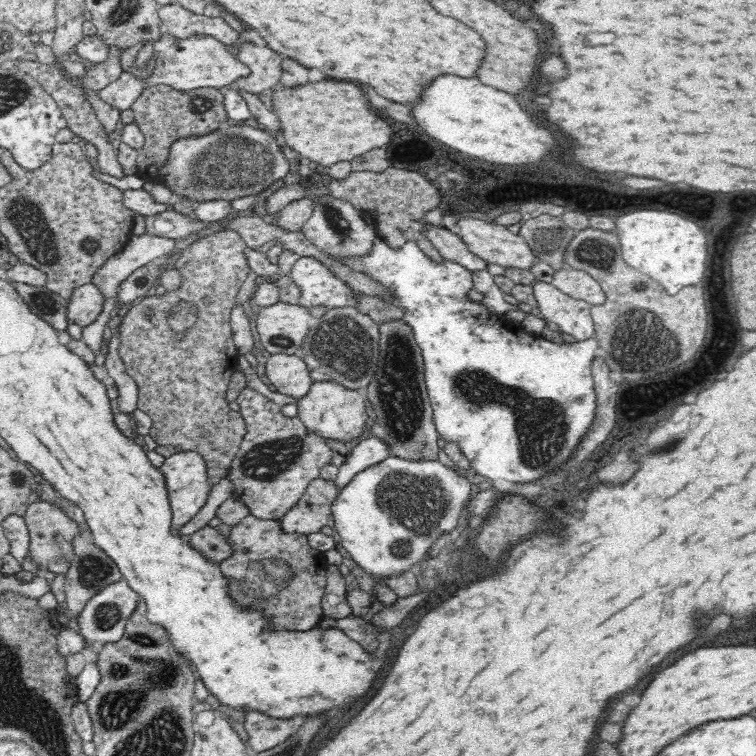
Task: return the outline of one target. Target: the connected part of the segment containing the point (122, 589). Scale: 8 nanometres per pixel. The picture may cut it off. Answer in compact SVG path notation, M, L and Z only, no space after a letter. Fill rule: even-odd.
M122 578L120 582L109 584L96 596L86 603L84 610L76 618L80 628L80 634L84 636L85 644L95 642L117 643L125 635L125 626L128 619L133 615L137 606L142 604L140 595L134 592L130 585Z

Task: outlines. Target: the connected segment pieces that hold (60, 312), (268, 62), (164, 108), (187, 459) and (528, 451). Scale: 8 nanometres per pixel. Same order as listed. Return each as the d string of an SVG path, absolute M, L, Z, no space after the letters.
M9 280L10 284L18 291L20 297L28 304L30 310L45 320L56 331L64 331L70 323L66 320L66 302L56 293L44 286L32 286Z
M247 40L237 47L235 55L251 70L251 73L236 81L235 87L254 94L273 90L279 85L282 76L282 55L270 47L256 45Z
M166 84L152 85L142 90L130 110L134 117L133 125L137 124L137 130L142 131L145 136L144 146L137 152L136 174L147 182L158 180L157 169L161 168L162 160L166 160L168 148L174 140L182 136L212 132L228 120L223 106L223 95L215 88L182 91Z
M183 451L169 456L159 467L166 477L169 488L170 504L172 504L173 530L178 532L185 524L201 512L209 497L213 480L209 478L208 467L204 457L196 451Z
M382 238L375 239L375 245L372 247L371 253L362 257L361 259L350 259L346 263L351 266L354 270L358 272L364 273L369 277L372 277L374 280L381 282L386 288L391 289L397 295L396 300L386 300L392 301L395 305L402 307L405 309L406 314L404 314L403 318L406 322L409 322L413 327L413 331L415 334L416 342L422 346L422 354L424 354L424 368L426 368L426 384L428 384L428 394L430 394L430 400L432 400L432 408L434 408L434 424L436 425L437 431L439 433L439 437L444 439L444 441L452 441L458 443L460 445L460 449L462 453L466 455L466 458L470 461L471 467L474 470L482 475L486 480L508 480L508 482L532 482L532 480L536 480L536 478L540 478L540 476L546 476L548 472L552 472L552 470L556 470L556 468L560 468L564 462L566 462L566 458L570 458L572 456L572 452L574 452L574 448L576 448L576 444L580 442L580 436L584 436L586 434L586 430L590 428L590 424L592 424L592 418L594 418L594 408L596 408L596 396L595 396L595 387L594 387L594 380L593 380L593 373L591 369L591 364L593 360L597 358L599 355L599 344L596 337L588 338L588 340L583 340L582 342L574 342L570 343L565 341L564 344L557 344L556 342L552 342L550 340L544 339L542 336L531 335L524 331L523 327L516 323L511 323L510 321L506 321L503 317L499 314L494 314L490 312L486 307L480 305L478 301L472 301L468 298L468 292L472 290L472 272L468 271L466 267L460 266L460 264L454 263L454 261L446 261L442 258L442 262L438 263L433 261L424 251L416 245L414 241L408 241L404 246L401 246L401 249L392 249L390 246L386 244L386 241L382 240Z

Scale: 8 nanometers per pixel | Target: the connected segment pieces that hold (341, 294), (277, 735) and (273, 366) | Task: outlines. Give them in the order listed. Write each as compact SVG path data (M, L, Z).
M300 257L292 265L290 275L301 288L299 304L308 309L318 304L325 304L328 309L356 305L354 294L358 292L346 287L342 277L312 257Z
M247 712L243 725L248 735L248 749L257 754L278 746L292 736L294 724L294 720L274 720L258 712Z
M270 355L265 370L278 393L296 400L304 398L314 382L307 364L296 355Z

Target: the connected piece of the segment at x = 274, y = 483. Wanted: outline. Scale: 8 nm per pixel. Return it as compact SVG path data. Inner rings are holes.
M248 386L240 392L236 402L240 406L240 415L246 421L247 431L227 477L234 485L238 500L246 504L251 515L258 519L281 521L300 502L307 486L321 476L322 468L332 465L330 462L334 446L328 448L326 440L312 433L298 416L289 418L282 415L282 407Z

